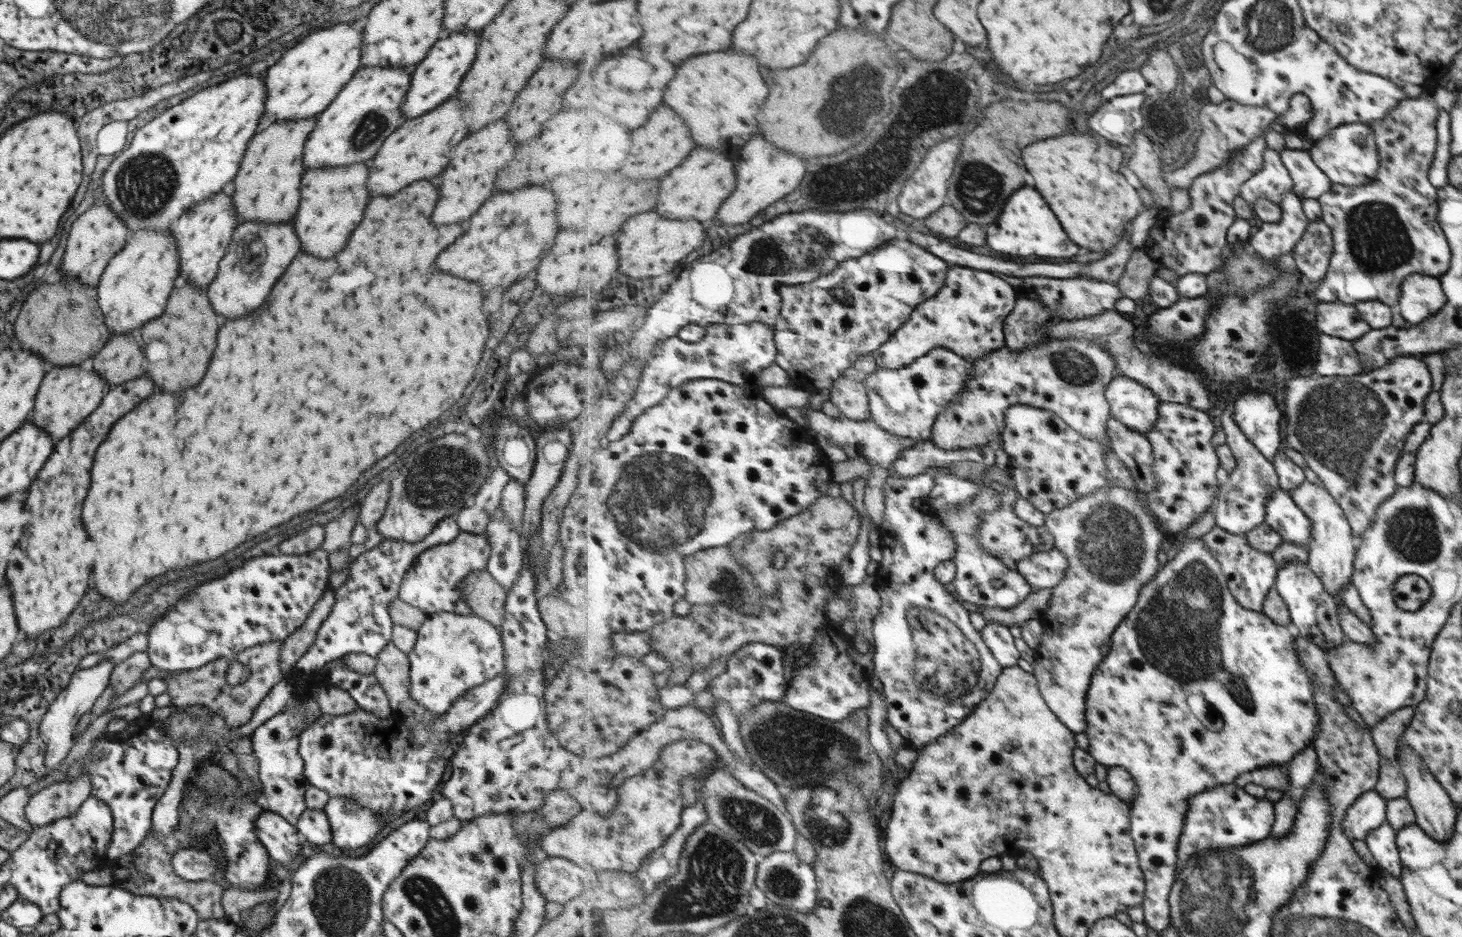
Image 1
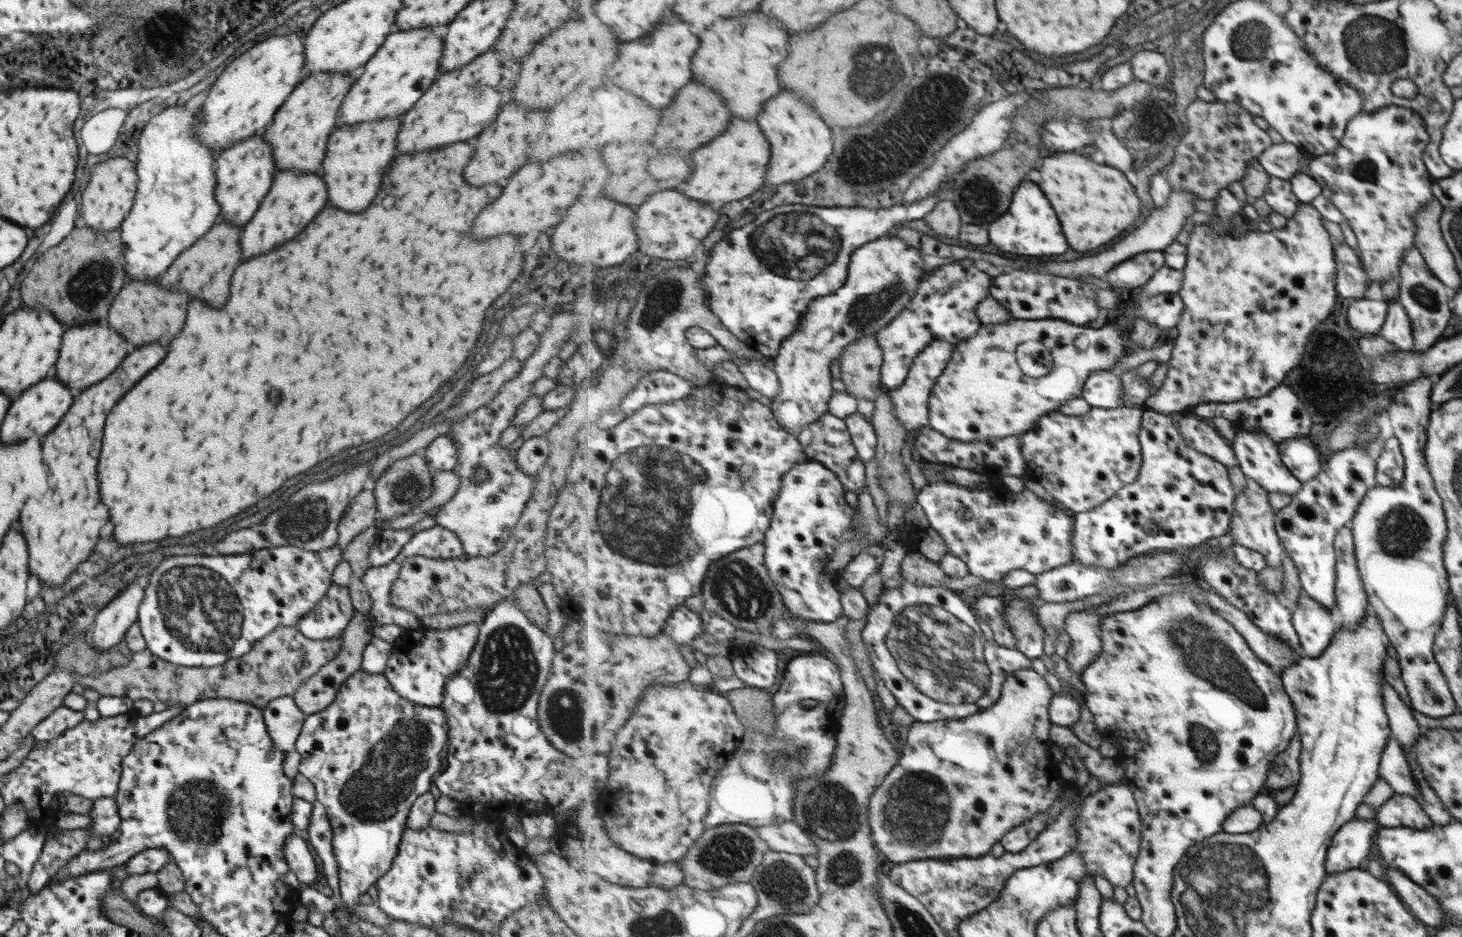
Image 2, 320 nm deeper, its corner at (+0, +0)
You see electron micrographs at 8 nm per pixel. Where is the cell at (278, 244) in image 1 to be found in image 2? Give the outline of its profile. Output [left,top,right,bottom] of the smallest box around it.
[240,169,327,260]

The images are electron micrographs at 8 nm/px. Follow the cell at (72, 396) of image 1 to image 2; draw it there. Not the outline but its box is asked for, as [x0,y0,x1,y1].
[51,320,129,396]

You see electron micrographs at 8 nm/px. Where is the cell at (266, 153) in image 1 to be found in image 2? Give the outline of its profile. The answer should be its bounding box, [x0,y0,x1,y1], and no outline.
[261,72,356,172]

